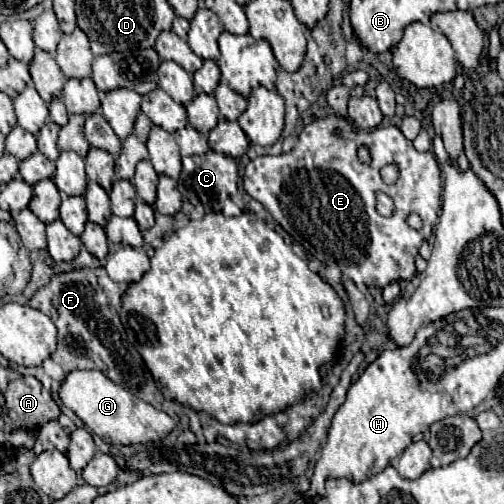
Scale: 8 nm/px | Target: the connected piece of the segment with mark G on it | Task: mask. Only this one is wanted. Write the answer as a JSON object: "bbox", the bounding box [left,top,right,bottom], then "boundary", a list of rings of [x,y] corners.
{"bbox":[60,371,176,445],"boundary":[[[72,371],[60,387],[60,399],[70,407],[96,435],[110,445],[132,445],[160,441],[176,427],[176,421],[164,411],[154,409],[150,403],[138,399],[124,387],[112,383],[100,371]]]}

